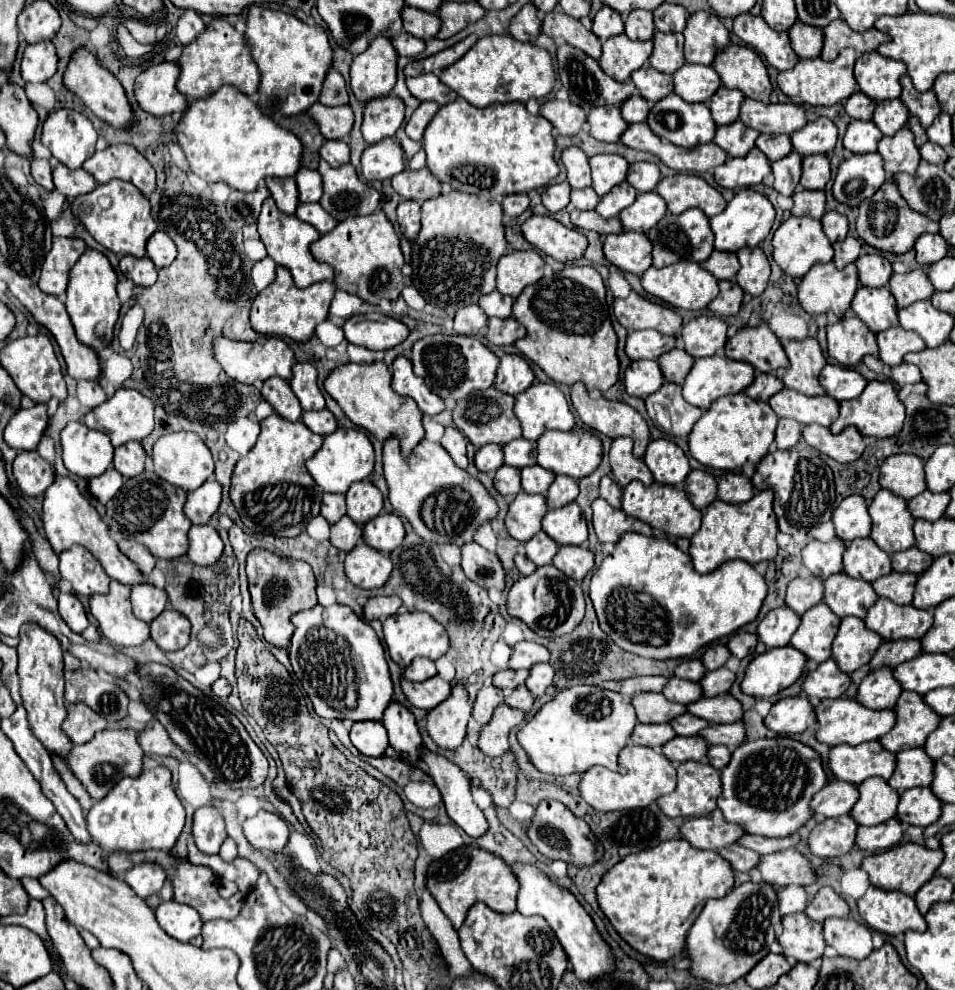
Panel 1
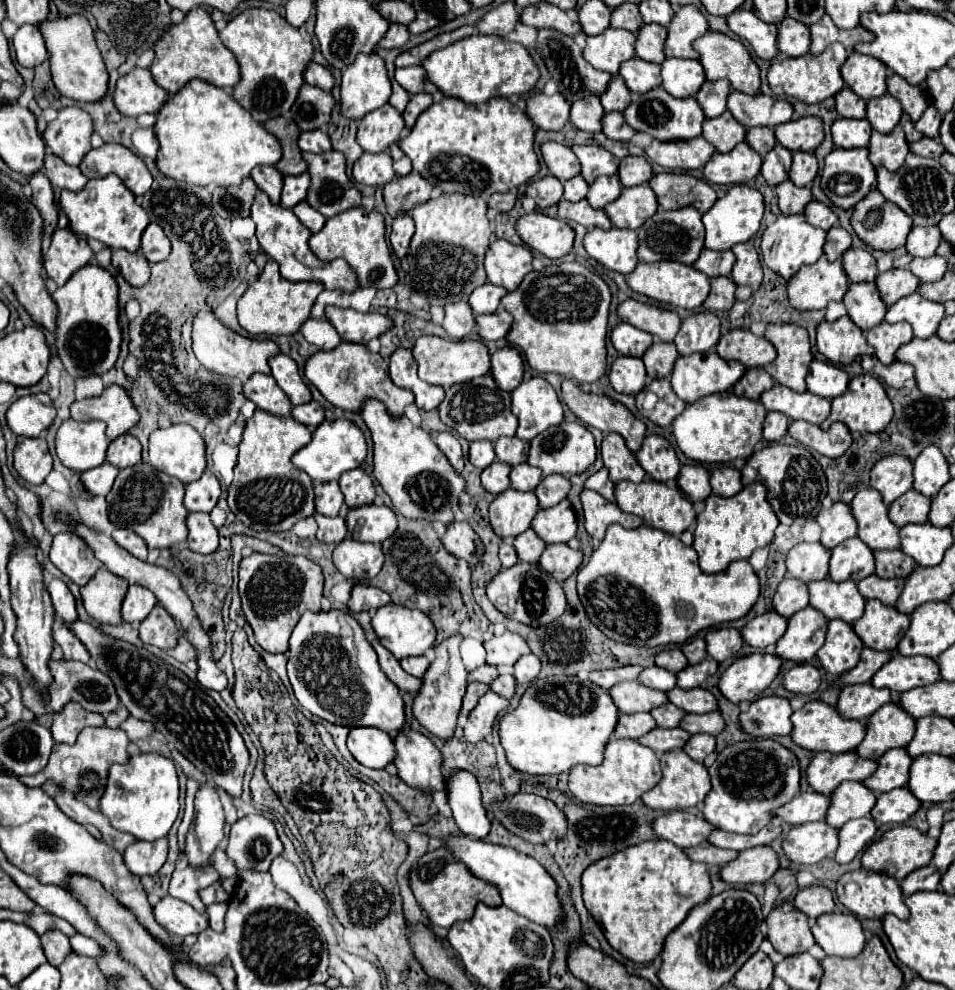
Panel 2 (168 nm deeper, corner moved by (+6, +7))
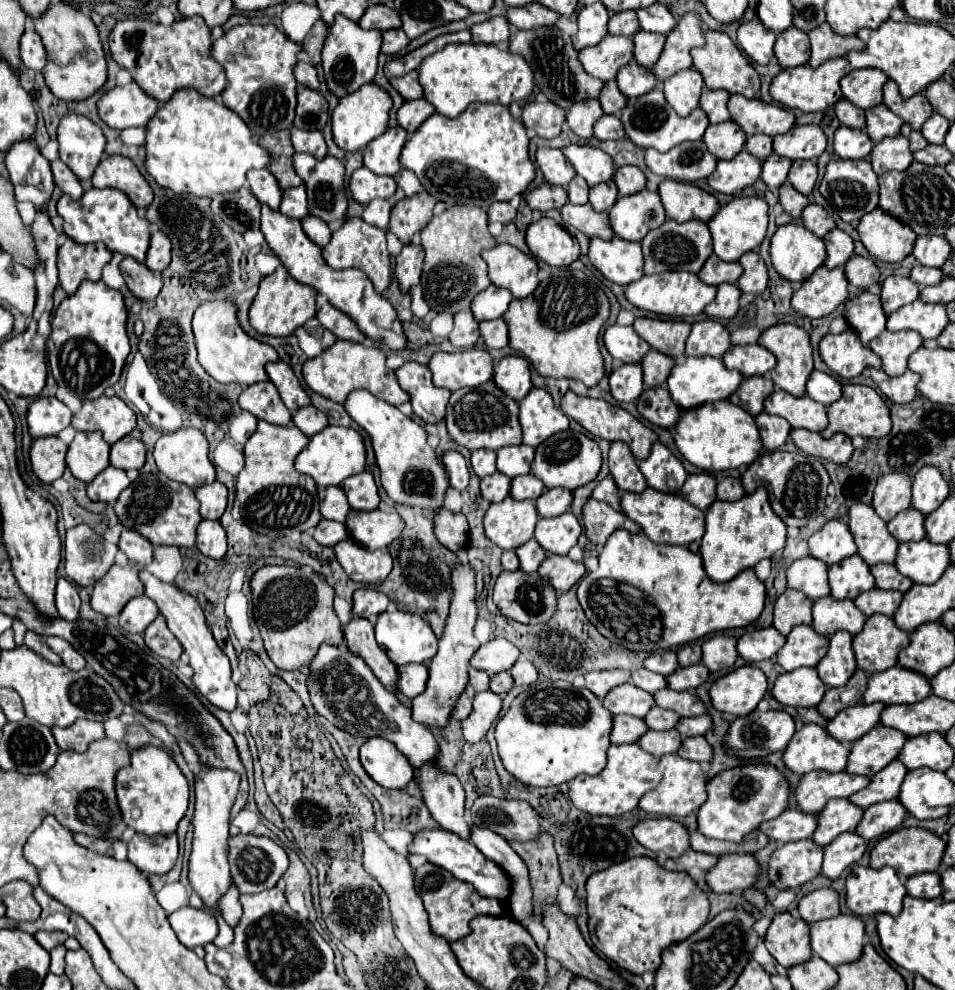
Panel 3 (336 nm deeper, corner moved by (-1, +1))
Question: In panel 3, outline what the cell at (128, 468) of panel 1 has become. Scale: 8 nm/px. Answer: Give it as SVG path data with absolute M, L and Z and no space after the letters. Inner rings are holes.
M124 436L116 444L112 444L110 464L114 468L122 468L122 470L136 468L138 470L144 466L144 458L146 458L144 442L134 438L134 436Z

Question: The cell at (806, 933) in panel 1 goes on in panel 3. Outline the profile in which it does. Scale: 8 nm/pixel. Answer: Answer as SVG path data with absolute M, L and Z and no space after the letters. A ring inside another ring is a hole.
M778 912L766 932L766 948L784 968L812 958L810 926L802 918Z

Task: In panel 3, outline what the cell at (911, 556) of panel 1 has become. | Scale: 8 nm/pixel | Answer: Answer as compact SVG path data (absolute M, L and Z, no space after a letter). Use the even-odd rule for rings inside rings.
M876 564L870 568L872 576L876 578L876 586L880 590L898 590L898 592L906 592L912 586L910 578L900 576L900 572L896 570L894 564Z

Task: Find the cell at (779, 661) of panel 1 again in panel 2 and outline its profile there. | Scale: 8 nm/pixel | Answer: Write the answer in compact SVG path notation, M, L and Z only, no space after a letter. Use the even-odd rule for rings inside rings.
M749 654L735 660L721 676L719 690L731 702L755 700L781 670L781 658L775 654Z

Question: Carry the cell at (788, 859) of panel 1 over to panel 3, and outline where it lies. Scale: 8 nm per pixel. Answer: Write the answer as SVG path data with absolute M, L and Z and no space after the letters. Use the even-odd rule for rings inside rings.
M722 854L706 872L706 884L712 892L736 892L752 886L758 864L750 854Z

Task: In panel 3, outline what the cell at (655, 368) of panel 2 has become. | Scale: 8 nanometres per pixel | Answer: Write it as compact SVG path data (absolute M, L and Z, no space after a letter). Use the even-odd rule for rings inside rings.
M650 350L642 360L640 360L642 372L644 372L644 384L646 386L664 386L670 370L674 368L674 360L668 358L666 354L660 354L656 350Z

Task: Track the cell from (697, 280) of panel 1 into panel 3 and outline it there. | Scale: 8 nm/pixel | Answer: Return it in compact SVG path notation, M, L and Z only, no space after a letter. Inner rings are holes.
M664 272L664 274L650 274L642 276L640 280L626 286L626 300L646 312L654 312L658 316L698 316L704 308L714 300L716 288L700 282L696 274L690 272Z

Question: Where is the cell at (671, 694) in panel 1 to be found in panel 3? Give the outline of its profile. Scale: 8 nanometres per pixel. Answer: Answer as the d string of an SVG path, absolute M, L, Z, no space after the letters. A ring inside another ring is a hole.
M646 668L634 670L634 672L632 672L632 676L630 676L630 682L632 682L634 686L638 686L638 688L642 688L642 690L650 692L650 694L654 694L656 690L662 690L662 688L666 688L666 686L668 686L664 676L656 674L656 672L650 672L650 670L646 670Z

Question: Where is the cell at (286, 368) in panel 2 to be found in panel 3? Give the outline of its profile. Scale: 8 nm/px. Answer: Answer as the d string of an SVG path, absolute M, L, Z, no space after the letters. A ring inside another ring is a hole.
M274 362L274 364L266 364L266 374L270 378L270 382L276 386L284 406L294 412L302 406L310 404L310 396L304 392L304 388L300 386L296 374L292 372L292 368L286 362Z

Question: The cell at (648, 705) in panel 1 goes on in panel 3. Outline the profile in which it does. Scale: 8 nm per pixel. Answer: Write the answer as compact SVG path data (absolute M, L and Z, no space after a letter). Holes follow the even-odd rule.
M620 684L604 696L606 710L610 710L612 715L629 714L638 718L644 718L648 710L654 706L652 694L636 688L634 684Z

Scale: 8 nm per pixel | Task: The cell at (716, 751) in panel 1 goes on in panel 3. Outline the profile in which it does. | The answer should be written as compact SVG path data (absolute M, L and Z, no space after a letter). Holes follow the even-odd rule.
M692 736L692 738L684 738L682 746L676 752L680 758L686 760L694 760L694 762L710 762L712 758L712 748L706 742L704 736Z

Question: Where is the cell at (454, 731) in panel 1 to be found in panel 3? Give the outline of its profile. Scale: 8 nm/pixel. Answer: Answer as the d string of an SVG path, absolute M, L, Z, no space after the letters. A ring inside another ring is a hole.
M460 562L452 566L452 602L450 602L450 614L446 618L444 634L438 642L438 652L432 658L428 670L428 686L426 692L416 696L412 700L412 718L424 726L446 726L454 700L458 694L464 692L468 684L468 662L476 648L480 646L476 636L474 636L474 626L478 618L478 608L476 608L476 574L474 568L468 562Z

